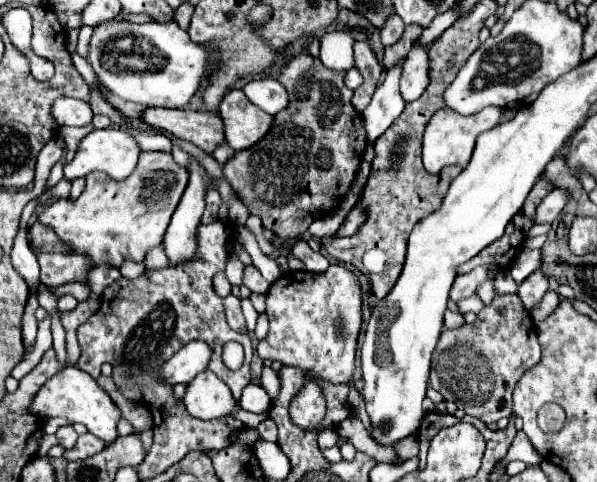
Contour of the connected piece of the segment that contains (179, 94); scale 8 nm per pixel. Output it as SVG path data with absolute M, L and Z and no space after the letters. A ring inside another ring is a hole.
M126 19L122 21L104 21L100 25L94 27L94 33L90 37L90 45L88 45L88 63L92 65L98 81L102 81L116 97L138 103L138 105L146 105L148 107L162 107L169 109L183 109L184 105L192 99L192 95L198 89L198 83L204 75L204 67L206 67L206 51L204 47L196 45L186 31L182 31L174 21L168 21L164 25L156 25L156 23L130 23ZM122 35L134 35L134 37L142 37L148 39L154 47L162 49L162 71L154 71L154 73L110 73L108 69L104 69L100 65L100 57L104 53L104 45L116 37Z

